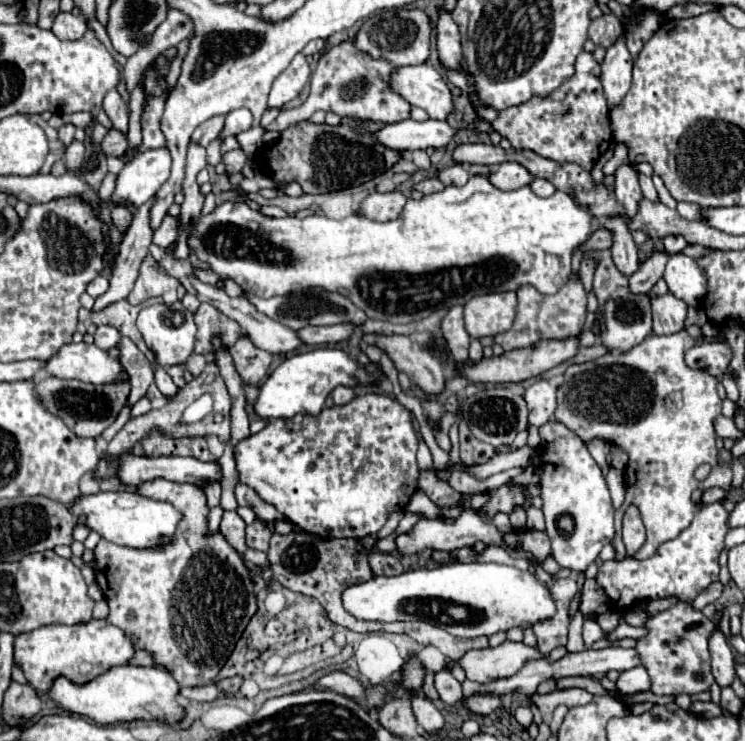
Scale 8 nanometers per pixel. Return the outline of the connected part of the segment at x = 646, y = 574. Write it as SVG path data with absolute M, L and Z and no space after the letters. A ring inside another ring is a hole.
M721 502L709 504L695 514L687 530L683 530L677 538L663 542L651 558L633 560L633 556L627 556L623 560L603 562L597 574L597 582L609 596L613 610L633 608L639 602L665 596L677 596L683 602L693 602L709 584L719 580L717 558L725 548L723 538L729 530L727 516L729 514Z

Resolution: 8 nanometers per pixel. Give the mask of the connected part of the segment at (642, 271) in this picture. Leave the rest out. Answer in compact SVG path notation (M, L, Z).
M655 252L649 260L641 264L641 268L633 276L629 276L629 290L633 294L647 294L653 284L663 276L667 260L669 256L665 252Z

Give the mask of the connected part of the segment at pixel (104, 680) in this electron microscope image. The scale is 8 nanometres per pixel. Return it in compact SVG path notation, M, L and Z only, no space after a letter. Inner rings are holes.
M115 666L115 670L107 670L107 674L99 674L87 682L87 686L75 686L75 682L67 682L67 678L55 678L47 696L65 712L87 716L97 724L115 724L127 720L163 720L177 722L185 716L183 706L175 700L179 694L179 684L175 678L161 668L141 668L141 666Z

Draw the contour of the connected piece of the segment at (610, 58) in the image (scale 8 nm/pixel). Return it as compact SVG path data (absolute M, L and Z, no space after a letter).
M625 32L621 38L607 48L607 54L601 64L601 82L609 102L609 108L619 104L627 90L631 88L631 66L633 58L625 46Z

